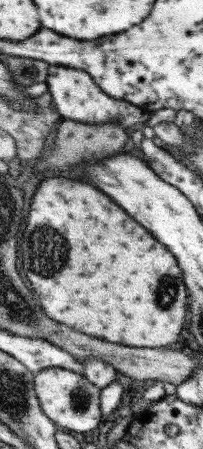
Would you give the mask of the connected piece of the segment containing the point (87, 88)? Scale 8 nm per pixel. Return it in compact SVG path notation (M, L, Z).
M52 66L50 73L47 82L49 91L54 95L55 105L67 120L89 123L89 125L119 123L121 127L130 130L142 126L148 120L150 113L123 99L115 99L113 96L107 95L86 71L64 66Z

